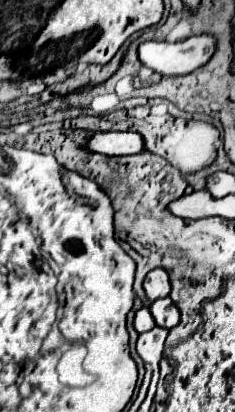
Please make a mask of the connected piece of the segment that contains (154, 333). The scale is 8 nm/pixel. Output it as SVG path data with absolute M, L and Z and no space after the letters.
M151 328L149 332L139 334L137 340L137 354L143 358L145 368L151 372L151 382L159 376L159 362L163 356L163 344L167 338L167 328Z

